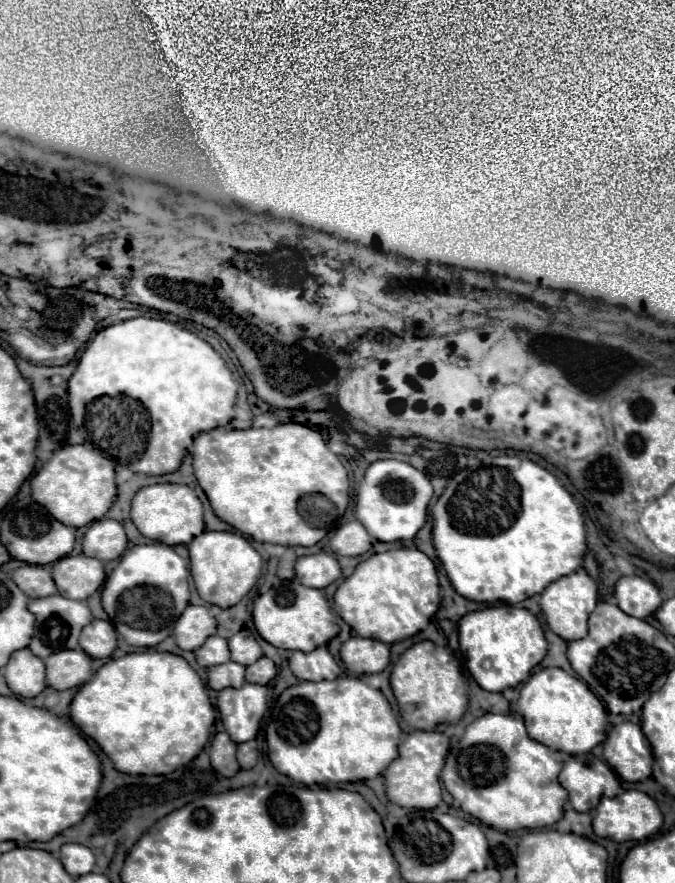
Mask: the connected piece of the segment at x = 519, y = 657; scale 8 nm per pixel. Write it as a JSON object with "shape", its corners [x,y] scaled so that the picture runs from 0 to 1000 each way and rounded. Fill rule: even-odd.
{"shape":[[[726,686],[726,689],[714,689],[705,693],[690,695],[681,702],[681,736],[690,743],[690,754],[696,759],[696,763],[702,766],[702,770],[723,784],[744,784],[747,779],[761,779],[773,772],[779,772],[788,763],[788,757],[797,754],[803,750],[803,745],[809,743],[809,723],[806,723],[806,713],[797,704],[797,700],[779,691],[779,689],[764,689],[764,686]]]}

